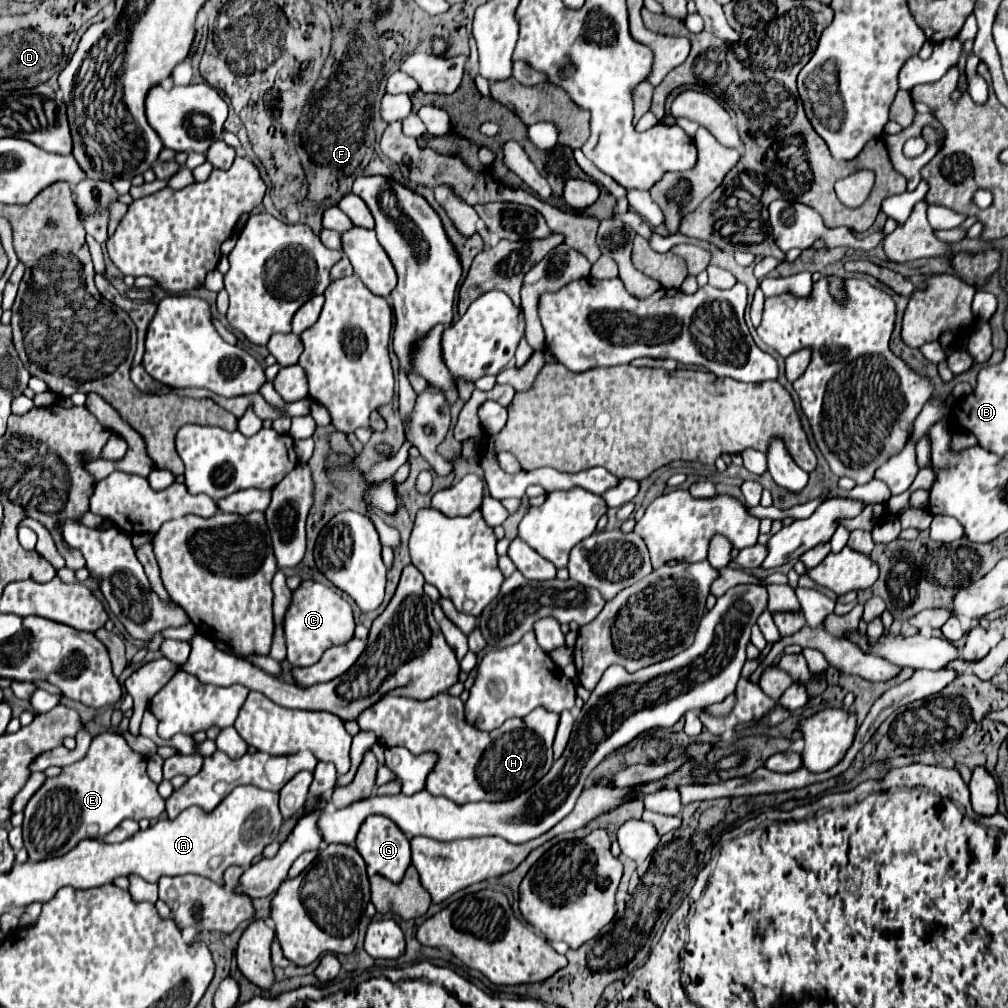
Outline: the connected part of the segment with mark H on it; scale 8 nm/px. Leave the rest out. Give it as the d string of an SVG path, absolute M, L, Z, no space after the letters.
M439 693L427 701L409 697L381 697L355 719L363 731L373 731L379 745L401 745L413 755L437 751L439 761L427 777L427 791L443 795L459 805L471 801L505 801L535 785L553 765L553 739L559 715L543 707L529 715L507 719L499 729L483 733L463 717L463 701L449 693Z

